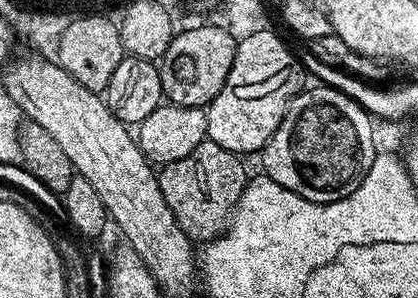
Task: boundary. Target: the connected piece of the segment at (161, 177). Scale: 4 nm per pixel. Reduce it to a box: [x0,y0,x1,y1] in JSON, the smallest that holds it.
[157,140,247,243]

